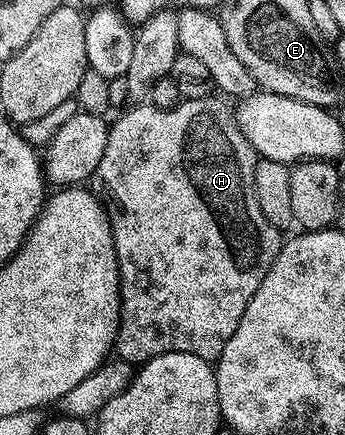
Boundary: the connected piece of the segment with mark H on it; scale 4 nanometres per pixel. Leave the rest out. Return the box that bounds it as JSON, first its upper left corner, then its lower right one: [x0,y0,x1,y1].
[91,93,282,365]

